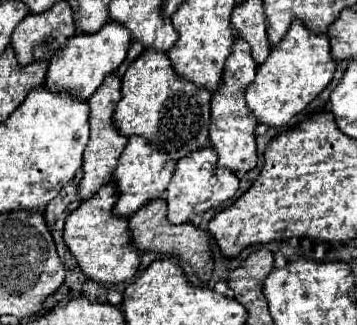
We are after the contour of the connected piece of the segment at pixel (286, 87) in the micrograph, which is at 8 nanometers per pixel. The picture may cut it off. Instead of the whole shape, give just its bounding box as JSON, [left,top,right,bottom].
[247,21,335,127]

